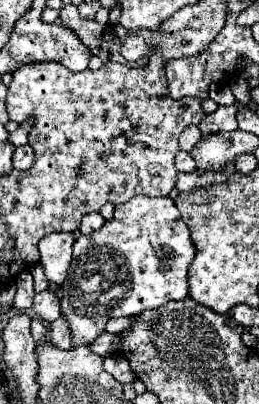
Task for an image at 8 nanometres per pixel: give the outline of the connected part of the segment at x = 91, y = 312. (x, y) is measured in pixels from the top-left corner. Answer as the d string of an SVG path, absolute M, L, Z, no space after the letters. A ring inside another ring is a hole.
M135 196L129 202L115 206L113 218L107 220L101 230L75 240L73 264L67 280L61 284L61 316L69 324L73 348L91 346L105 332L105 324L111 318L135 316L145 310L159 308L171 300L183 300L187 296L187 270L193 258L195 246L189 238L189 228L181 220L181 214L171 198Z

